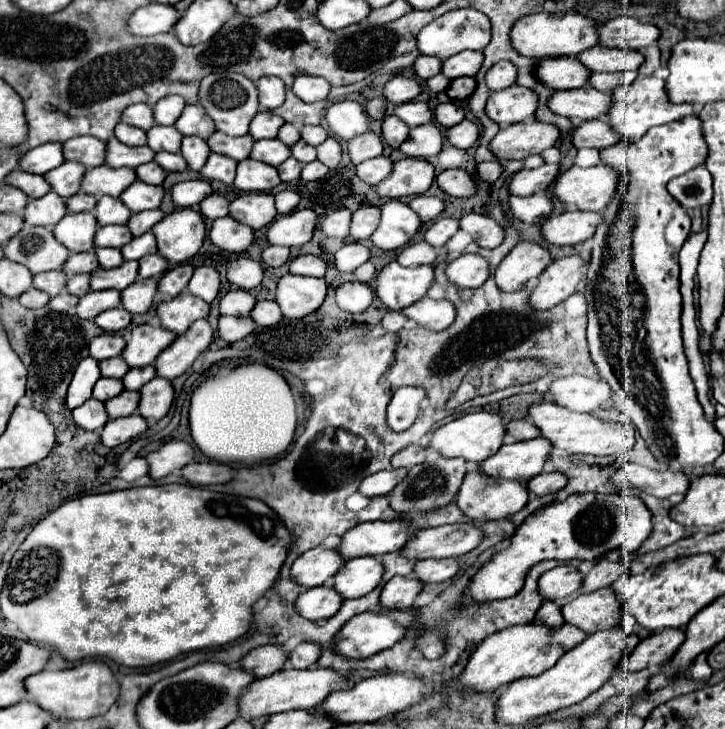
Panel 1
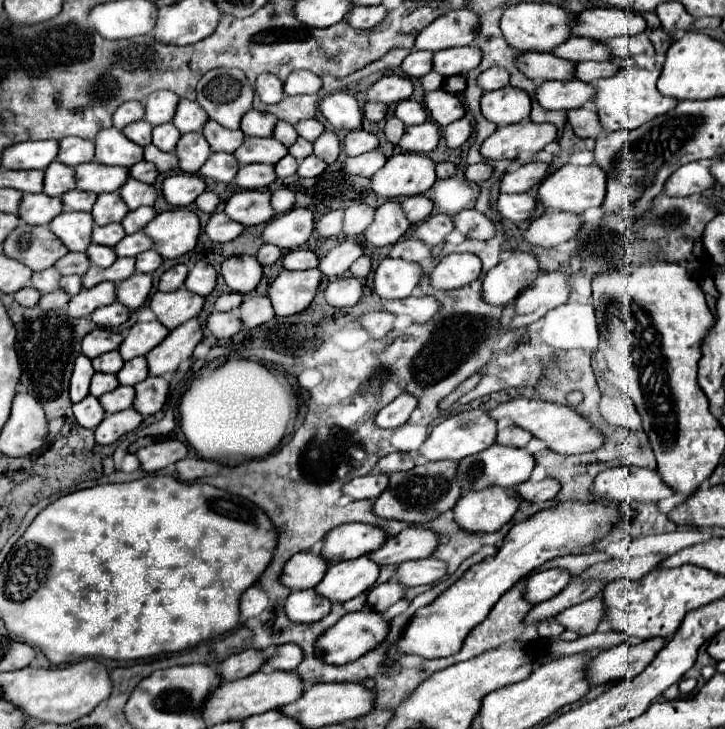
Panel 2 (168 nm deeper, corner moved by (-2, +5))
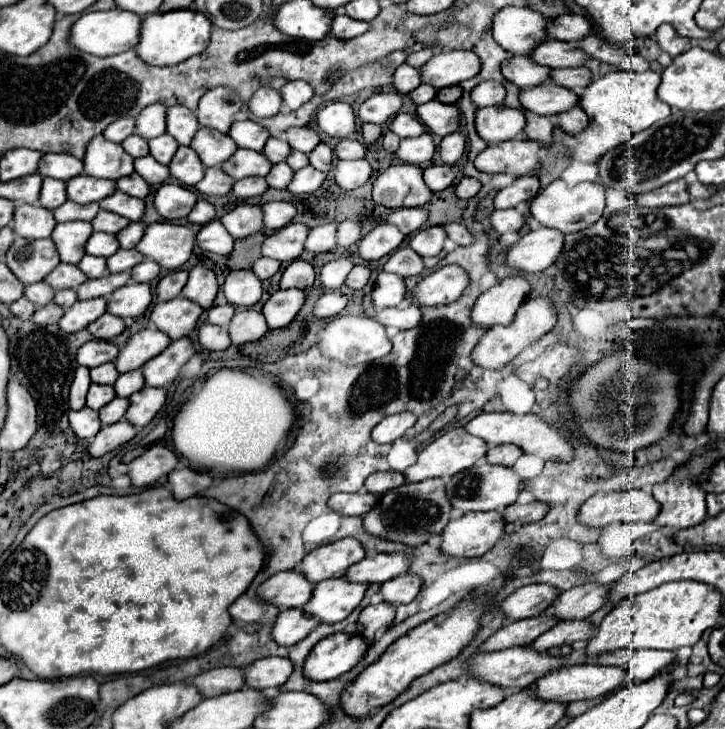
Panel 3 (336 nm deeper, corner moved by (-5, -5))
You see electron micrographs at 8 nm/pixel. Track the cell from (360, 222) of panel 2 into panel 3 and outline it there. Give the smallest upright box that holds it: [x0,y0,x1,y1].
[336,221,360,247]

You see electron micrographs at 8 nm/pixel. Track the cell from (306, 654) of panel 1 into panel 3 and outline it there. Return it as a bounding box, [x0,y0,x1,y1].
[244,657,292,691]

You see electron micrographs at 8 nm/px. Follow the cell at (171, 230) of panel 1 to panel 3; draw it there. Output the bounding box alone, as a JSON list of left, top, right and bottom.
[136,221,194,265]

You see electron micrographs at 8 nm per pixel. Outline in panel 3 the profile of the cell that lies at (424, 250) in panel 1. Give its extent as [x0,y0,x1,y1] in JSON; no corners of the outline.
[384,247,424,277]

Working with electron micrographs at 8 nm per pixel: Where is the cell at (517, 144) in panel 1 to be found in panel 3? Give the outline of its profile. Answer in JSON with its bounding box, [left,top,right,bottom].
[474,141,542,177]

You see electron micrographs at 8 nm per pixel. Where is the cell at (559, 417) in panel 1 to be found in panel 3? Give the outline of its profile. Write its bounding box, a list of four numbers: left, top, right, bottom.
[464,413,574,461]

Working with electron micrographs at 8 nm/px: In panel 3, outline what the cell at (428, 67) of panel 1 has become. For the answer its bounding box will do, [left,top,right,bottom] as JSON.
[392,63,422,95]

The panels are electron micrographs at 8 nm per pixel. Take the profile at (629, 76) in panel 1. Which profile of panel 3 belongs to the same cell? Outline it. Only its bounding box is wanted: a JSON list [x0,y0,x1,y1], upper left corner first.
[550,67,592,89]

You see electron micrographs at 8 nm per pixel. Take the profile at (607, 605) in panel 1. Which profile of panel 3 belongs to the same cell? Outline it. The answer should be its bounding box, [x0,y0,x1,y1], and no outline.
[534,621,592,651]

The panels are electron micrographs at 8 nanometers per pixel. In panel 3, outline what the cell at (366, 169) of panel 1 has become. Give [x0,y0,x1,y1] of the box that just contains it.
[334,159,372,189]

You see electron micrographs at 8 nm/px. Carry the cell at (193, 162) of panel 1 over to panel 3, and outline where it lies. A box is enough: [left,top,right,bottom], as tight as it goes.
[168,147,204,187]

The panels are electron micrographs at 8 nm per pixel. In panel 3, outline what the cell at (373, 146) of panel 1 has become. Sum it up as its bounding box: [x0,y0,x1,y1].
[334,139,366,159]

